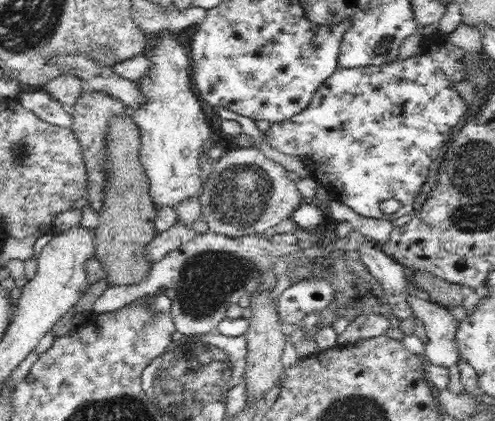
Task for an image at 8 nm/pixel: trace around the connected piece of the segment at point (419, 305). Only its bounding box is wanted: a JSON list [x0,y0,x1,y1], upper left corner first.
[407,286,461,368]

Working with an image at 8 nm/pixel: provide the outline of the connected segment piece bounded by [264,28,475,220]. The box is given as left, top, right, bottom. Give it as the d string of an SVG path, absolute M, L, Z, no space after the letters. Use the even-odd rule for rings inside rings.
M429 28L424 30L428 35L428 44L420 44L420 50L416 52L413 56L408 56L408 58L394 58L395 60L390 63L385 63L382 65L365 65L364 67L355 67L355 68L341 68L338 69L327 79L324 80L324 83L320 84L318 90L312 95L312 100L308 103L306 108L302 108L300 112L296 112L294 116L290 118L284 118L280 122L271 123L270 127L266 132L266 144L284 154L284 156L294 156L306 170L310 170L312 177L316 179L318 184L324 186L327 189L327 192L334 199L340 203L348 205L354 212L361 214L362 216L368 216L372 218L389 218L390 220L396 220L400 216L408 215L410 211L413 210L414 200L418 198L418 194L422 192L422 186L426 184L428 180L428 172L430 172L430 166L432 162L440 156L442 148L446 146L446 142L450 139L450 130L452 126L456 126L458 122L464 120L466 114L474 114L474 110L470 109L470 105L467 104L462 96L458 94L458 82L468 81L468 66L466 66L466 52L468 50L464 47L460 47L458 43L454 43L452 39L452 32L449 35L444 34L434 28ZM388 198L395 198L400 202L400 208L392 213L387 215L380 208L380 204Z

